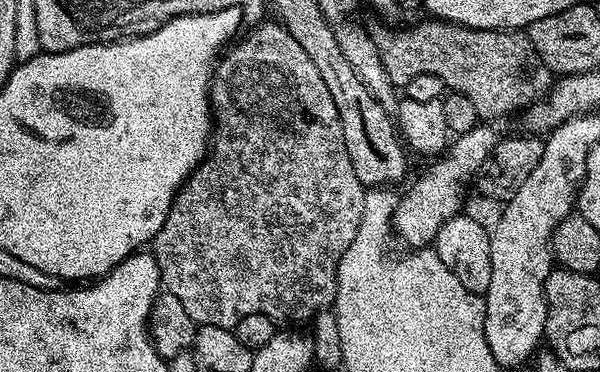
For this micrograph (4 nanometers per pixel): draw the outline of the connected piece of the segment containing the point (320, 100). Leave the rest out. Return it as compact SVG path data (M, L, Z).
M261 21L253 29L257 30L245 42L237 41L219 59L210 87L214 123L210 149L204 161L197 166L194 173L189 174L184 185L176 193L176 199L172 201L172 210L166 216L166 224L162 224L154 239L154 253L163 289L178 296L178 301L182 303L182 308L186 308L190 320L194 320L200 326L234 328L238 320L242 320L242 316L251 314L261 314L277 324L304 324L300 322L306 321L307 318L308 321L313 319L320 310L335 303L336 277L342 252L350 248L350 240L354 240L354 232L358 232L358 224L362 224L364 195L360 192L356 178L353 178L352 168L344 153L344 146L341 145L340 126L337 125L336 119L338 109L334 106L333 97L322 81L318 68L314 68L314 60L306 56L306 48L302 48L302 44L298 44L298 40L294 40L294 36L290 36L288 29L279 21L268 21Z

